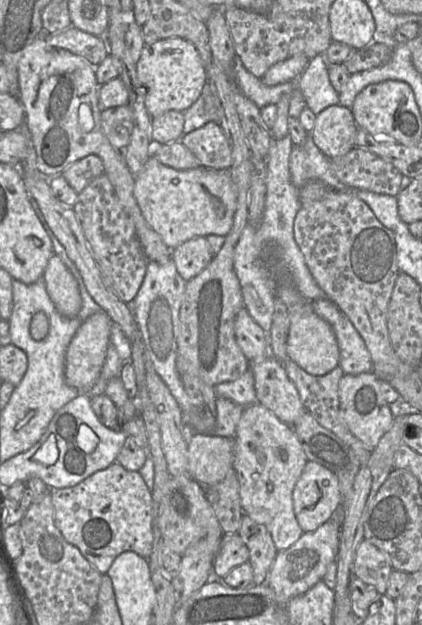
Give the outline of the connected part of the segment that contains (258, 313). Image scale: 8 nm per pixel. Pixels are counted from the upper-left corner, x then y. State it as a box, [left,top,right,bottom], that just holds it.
[233,134,326,333]

